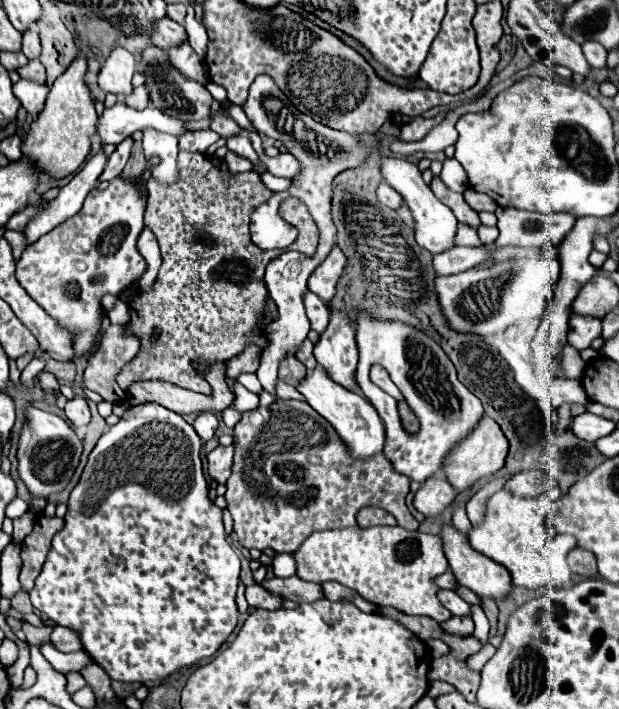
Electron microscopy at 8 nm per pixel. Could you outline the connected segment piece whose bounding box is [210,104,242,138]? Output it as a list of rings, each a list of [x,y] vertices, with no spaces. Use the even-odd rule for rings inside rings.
[[[218,104],[212,106],[212,126],[210,126],[216,134],[220,134],[222,138],[232,138],[232,136],[238,136],[242,134],[242,128],[230,120],[230,118],[224,118],[224,116],[218,116]]]

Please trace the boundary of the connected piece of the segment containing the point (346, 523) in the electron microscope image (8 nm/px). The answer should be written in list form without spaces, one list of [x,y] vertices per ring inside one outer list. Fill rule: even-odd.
[[[276,400],[268,408],[256,408],[244,412],[234,426],[234,466],[232,476],[226,482],[226,502],[234,520],[234,532],[244,548],[274,548],[276,552],[294,554],[300,544],[318,530],[354,528],[356,514],[366,506],[380,506],[390,512],[398,526],[416,530],[418,522],[406,506],[406,494],[410,492],[410,478],[398,474],[386,456],[374,456],[370,462],[352,460],[344,442],[334,428],[314,410],[308,402]]]

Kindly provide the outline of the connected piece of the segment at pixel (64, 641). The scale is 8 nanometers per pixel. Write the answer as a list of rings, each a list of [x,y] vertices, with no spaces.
[[[54,626],[52,644],[60,652],[78,652],[78,650],[82,650],[80,634],[76,630],[72,630],[72,628],[66,628],[66,626]]]

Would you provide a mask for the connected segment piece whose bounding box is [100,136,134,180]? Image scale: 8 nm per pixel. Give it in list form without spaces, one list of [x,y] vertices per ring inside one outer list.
[[[128,136],[124,142],[120,142],[120,144],[116,146],[116,150],[114,150],[114,152],[110,154],[110,158],[108,158],[108,164],[106,164],[104,172],[100,174],[100,180],[114,180],[114,178],[122,172],[122,168],[126,166],[126,162],[128,162],[128,158],[130,158],[132,146],[134,146],[134,138],[132,138],[132,136]]]

